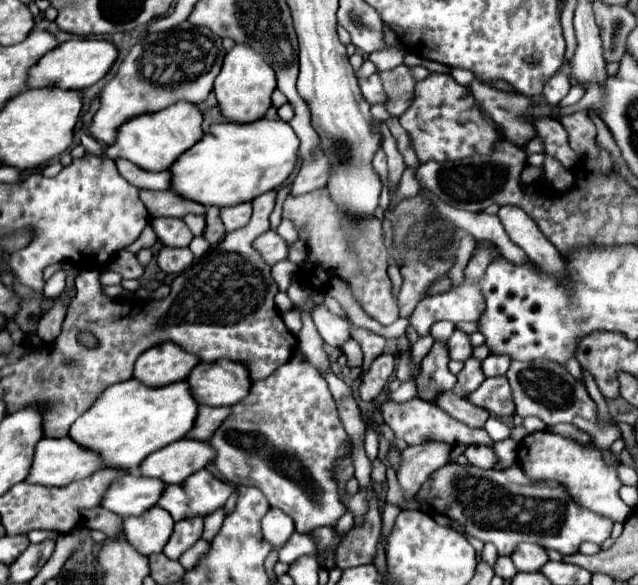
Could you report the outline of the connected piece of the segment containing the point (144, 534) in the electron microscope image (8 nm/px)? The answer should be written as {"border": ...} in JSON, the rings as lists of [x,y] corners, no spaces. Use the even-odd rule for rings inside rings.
{"border":[[[154,506],[150,512],[144,512],[142,516],[130,516],[124,520],[124,534],[126,540],[144,556],[160,554],[166,546],[170,534],[172,534],[174,520],[172,516],[160,508]]]}

